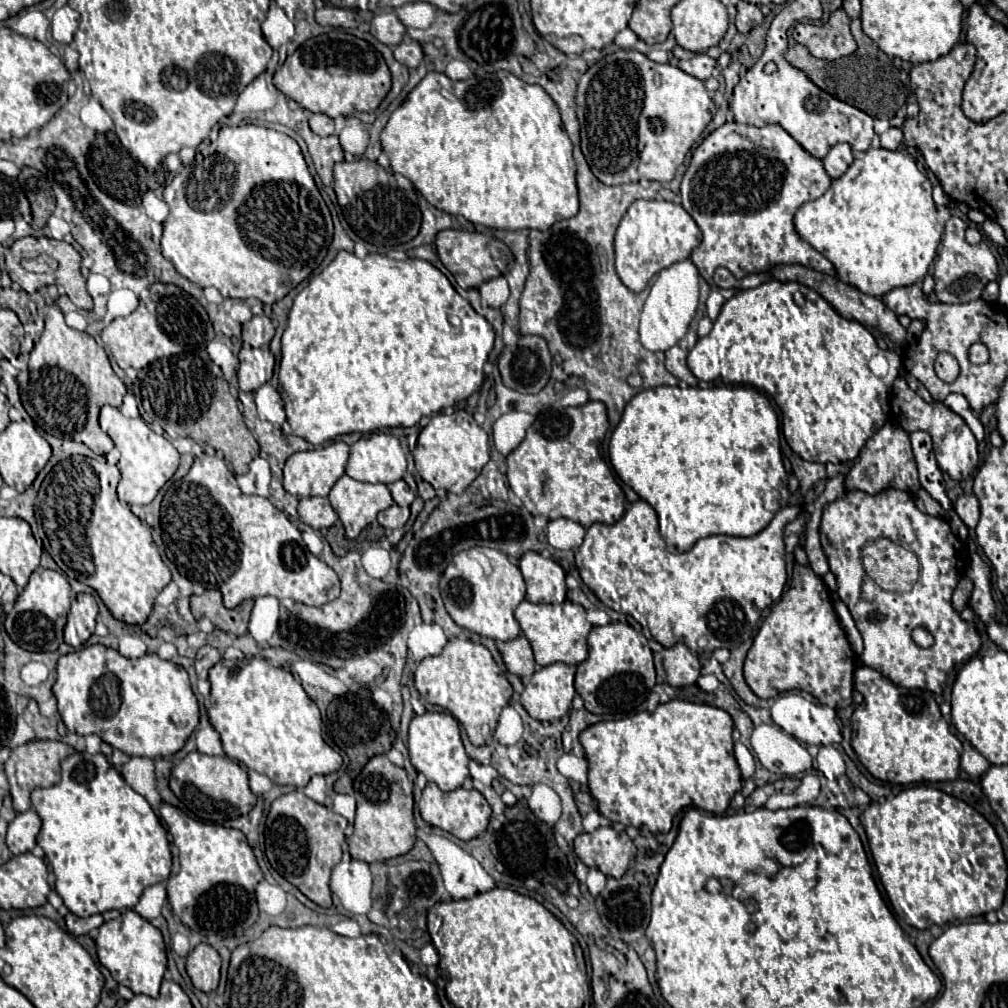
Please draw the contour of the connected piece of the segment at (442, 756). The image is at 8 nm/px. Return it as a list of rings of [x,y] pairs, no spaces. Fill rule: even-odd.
[[[427,712],[415,716],[409,724],[409,758],[417,772],[425,774],[429,782],[435,782],[443,792],[451,792],[463,784],[469,774],[469,756],[461,742],[459,722],[447,712]]]

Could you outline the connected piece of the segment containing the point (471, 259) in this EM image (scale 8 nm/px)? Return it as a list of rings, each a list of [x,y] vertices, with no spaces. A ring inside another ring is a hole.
[[[443,230],[439,232],[435,244],[437,244],[439,260],[453,274],[453,278],[461,288],[479,288],[481,283],[505,274],[507,266],[515,260],[511,250],[501,240],[479,232]]]

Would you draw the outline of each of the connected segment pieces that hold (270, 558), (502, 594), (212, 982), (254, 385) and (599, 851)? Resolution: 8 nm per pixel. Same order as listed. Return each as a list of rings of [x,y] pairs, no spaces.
[[[197,456],[189,474],[167,488],[161,502],[161,528],[165,554],[177,566],[179,574],[193,584],[219,590],[227,608],[235,608],[243,600],[257,596],[275,596],[279,600],[291,598],[309,606],[323,606],[339,596],[337,574],[307,550],[301,532],[289,522],[289,518],[277,510],[269,498],[245,496],[225,460],[217,456]]]
[[[479,548],[479,552],[483,552],[483,564],[473,558],[469,550],[463,550],[453,556],[439,582],[441,598],[457,626],[467,628],[469,632],[475,632],[485,638],[513,640],[521,632],[513,612],[525,598],[525,580],[519,567],[511,564],[503,552],[493,548]]]
[[[209,944],[195,946],[193,952],[187,956],[187,974],[191,978],[191,984],[205,994],[217,988],[219,968],[221,968],[221,956]]]
[[[243,346],[239,352],[239,388],[243,392],[255,392],[259,386],[267,382],[265,378],[265,358],[261,350],[257,348],[247,348]]]
[[[601,826],[595,832],[583,832],[575,838],[579,860],[601,870],[605,876],[621,878],[637,854],[633,840],[613,826]]]

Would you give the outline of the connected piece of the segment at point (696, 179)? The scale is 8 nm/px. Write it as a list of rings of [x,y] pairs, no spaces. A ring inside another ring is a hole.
[[[735,121],[725,122],[721,128],[709,134],[695,150],[693,160],[681,182],[683,208],[693,216],[693,220],[703,232],[701,244],[691,252],[691,260],[697,266],[699,274],[709,282],[715,268],[723,266],[735,278],[741,280],[751,272],[763,272],[777,264],[801,264],[835,276],[833,264],[825,256],[821,256],[815,248],[811,248],[807,242],[803,242],[793,228],[795,210],[801,204],[819,198],[829,186],[831,186],[831,178],[827,176],[823,162],[819,158],[813,158],[781,126],[755,128]]]

